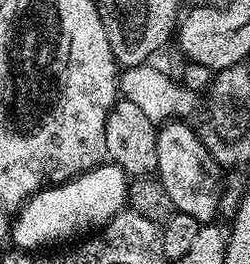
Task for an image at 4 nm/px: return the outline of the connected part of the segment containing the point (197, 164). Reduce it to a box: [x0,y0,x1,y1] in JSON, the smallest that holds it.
[156,120,220,224]

